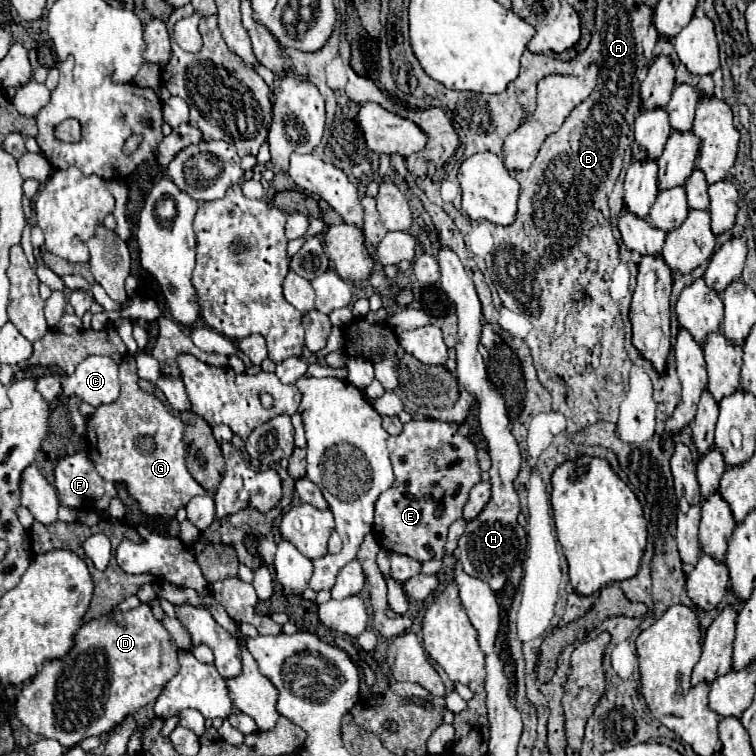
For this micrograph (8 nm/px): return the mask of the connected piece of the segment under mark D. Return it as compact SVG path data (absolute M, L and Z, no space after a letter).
M154 598L128 612L112 610L98 620L82 624L70 654L62 660L46 662L32 684L22 688L16 700L18 720L30 732L54 738L64 748L70 748L88 736L106 734L124 716L154 702L166 682L178 672L178 646L152 616L152 606L160 606L160 600Z

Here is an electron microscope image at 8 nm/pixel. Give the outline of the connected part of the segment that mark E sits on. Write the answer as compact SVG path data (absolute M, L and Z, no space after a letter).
M424 418L424 420L410 420L408 424L404 424L400 434L390 436L388 450L396 480L392 488L382 492L376 502L376 520L372 534L378 540L378 544L388 552L406 554L418 562L432 558L442 560L446 554L444 546L448 538L448 528L454 520L462 516L462 508L468 500L470 488L482 480L480 466L476 460L476 446L458 432L456 424Z

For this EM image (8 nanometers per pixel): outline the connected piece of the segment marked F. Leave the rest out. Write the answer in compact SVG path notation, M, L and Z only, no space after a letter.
M86 452L60 458L54 476L60 502L72 508L94 508L102 512L116 496L116 486L100 478Z

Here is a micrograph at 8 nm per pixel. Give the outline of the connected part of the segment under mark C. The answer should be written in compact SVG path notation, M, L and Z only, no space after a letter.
M88 356L76 366L74 374L62 382L62 388L66 396L76 394L92 406L114 402L120 392L118 364L106 356Z

